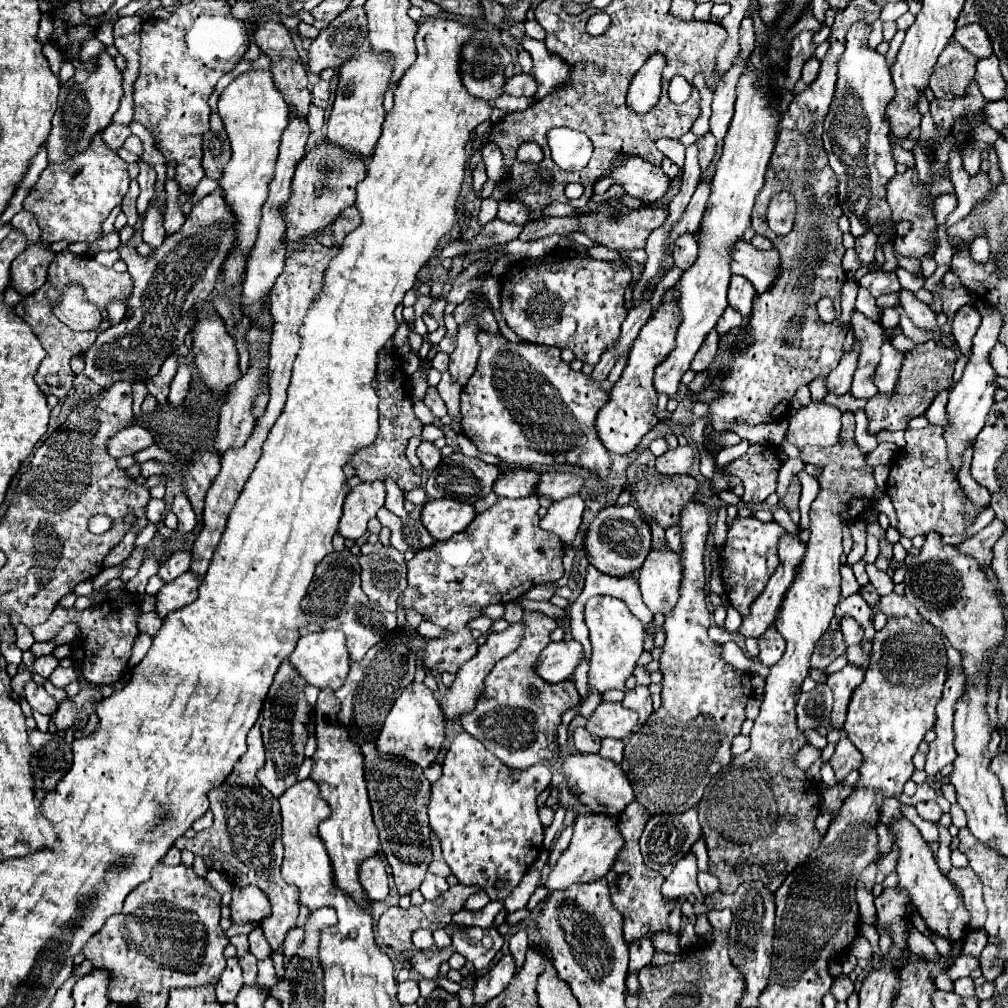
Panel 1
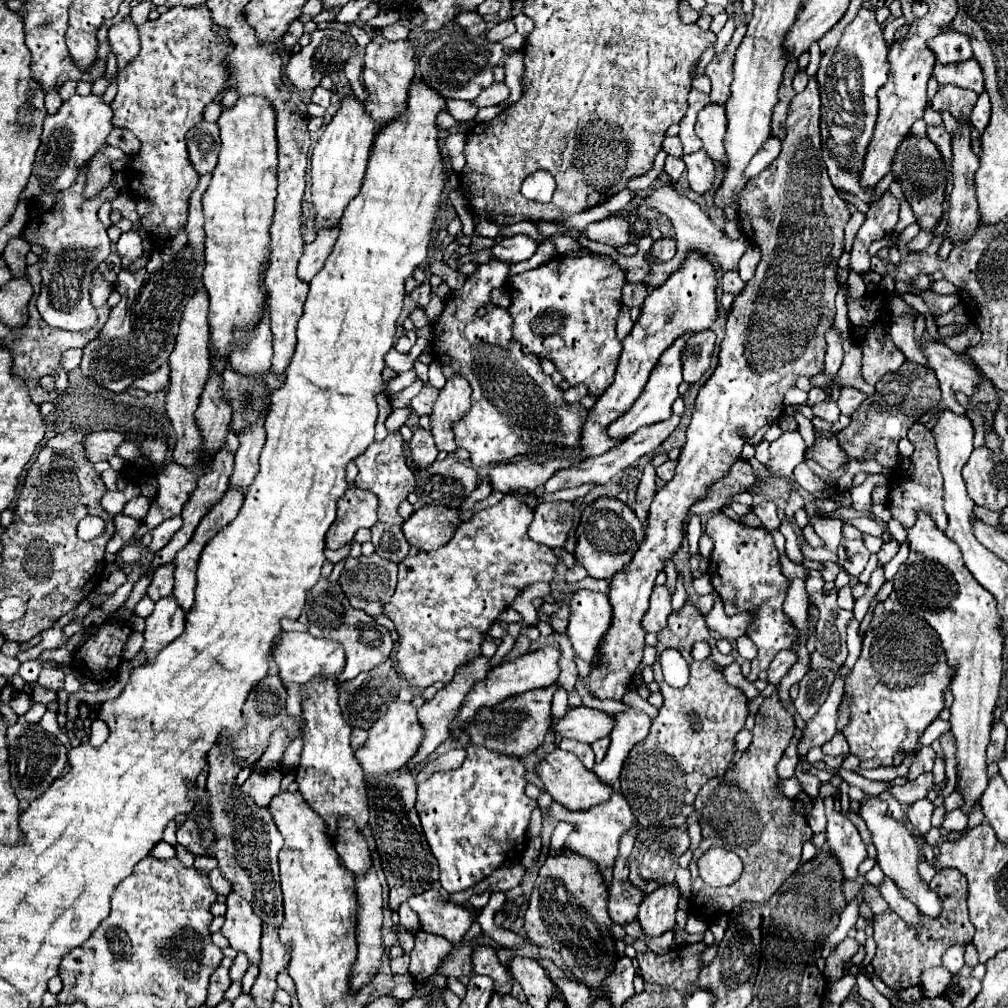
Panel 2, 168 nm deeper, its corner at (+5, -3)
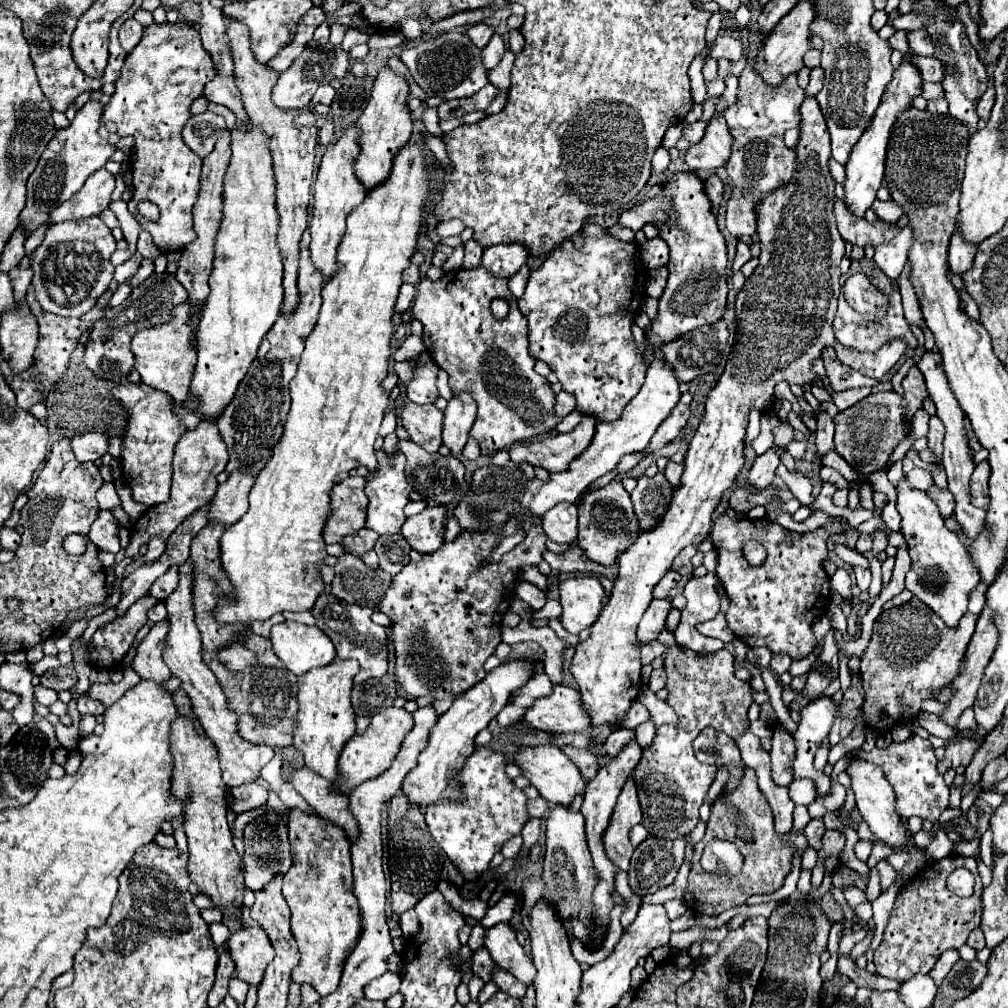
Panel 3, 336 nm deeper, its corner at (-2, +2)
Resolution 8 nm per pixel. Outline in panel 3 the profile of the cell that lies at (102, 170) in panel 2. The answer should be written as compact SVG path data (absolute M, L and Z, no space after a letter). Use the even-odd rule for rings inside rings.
M106 169L96 171L84 183L82 191L74 193L58 211L54 213L54 223L62 221L82 221L100 215L110 205L110 195L114 191L114 175Z

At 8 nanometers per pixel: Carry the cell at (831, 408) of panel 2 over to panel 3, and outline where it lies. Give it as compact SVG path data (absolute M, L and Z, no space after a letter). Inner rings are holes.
M818 411L818 429L816 429L816 453L818 453L818 463L822 465L822 457L834 449L832 435L834 435L834 421L826 411Z

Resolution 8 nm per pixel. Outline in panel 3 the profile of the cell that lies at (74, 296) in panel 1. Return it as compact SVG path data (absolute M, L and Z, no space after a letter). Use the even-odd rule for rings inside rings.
M98 217L86 219L84 223L56 223L50 227L42 245L30 259L30 269L34 271L32 285L42 309L60 317L82 317L88 313L112 281L114 265L110 263L110 255L114 251L116 241Z

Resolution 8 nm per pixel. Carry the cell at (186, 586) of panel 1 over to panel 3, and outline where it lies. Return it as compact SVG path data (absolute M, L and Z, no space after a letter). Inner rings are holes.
M160 621L156 623L150 633L142 639L142 643L136 647L136 657L132 659L132 669L140 675L140 679L150 679L156 683L168 681L170 669L162 661L162 643L168 631L168 623Z

